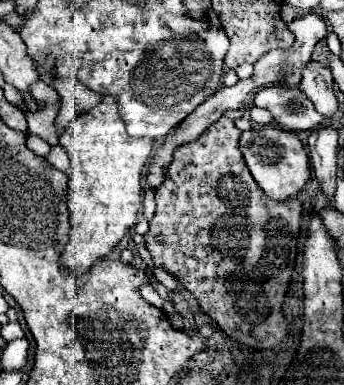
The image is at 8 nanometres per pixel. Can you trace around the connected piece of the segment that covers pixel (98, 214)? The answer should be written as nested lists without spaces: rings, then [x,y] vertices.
[[[102,96],[102,102],[80,114],[59,136],[70,158],[70,240],[62,264],[78,274],[90,270],[92,262],[110,254],[122,236],[138,222],[142,206],[142,170],[152,152],[152,140],[130,138],[120,120],[116,100]]]

